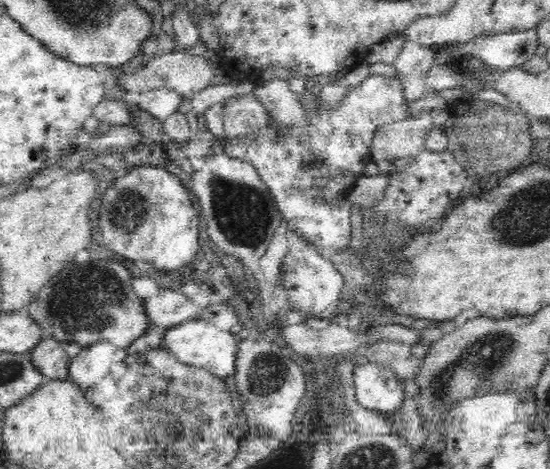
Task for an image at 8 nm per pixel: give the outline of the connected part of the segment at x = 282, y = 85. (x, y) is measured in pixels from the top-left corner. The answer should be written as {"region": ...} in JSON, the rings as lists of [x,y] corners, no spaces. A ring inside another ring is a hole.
{"region":[[[271,78],[254,88],[252,92],[266,108],[267,113],[275,121],[285,125],[297,125],[304,114],[297,94],[291,90],[289,79]]]}

